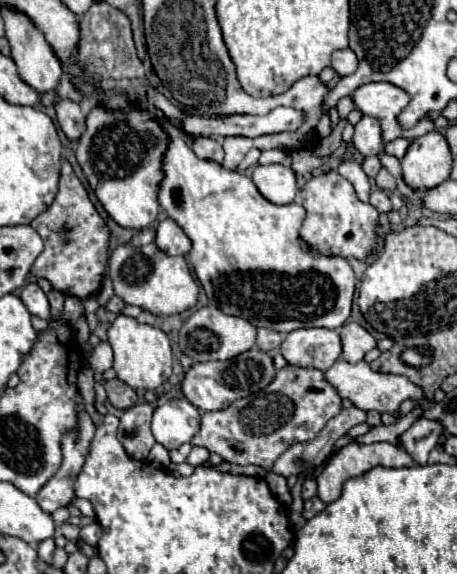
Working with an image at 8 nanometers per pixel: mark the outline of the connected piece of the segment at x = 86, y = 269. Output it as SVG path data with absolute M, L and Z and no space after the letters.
M65 159L61 165L57 197L47 211L39 213L31 221L31 227L39 233L45 245L43 253L31 265L31 275L45 277L51 281L53 289L79 299L93 297L101 291L109 261L109 227L97 213L83 183L77 179L73 167Z

